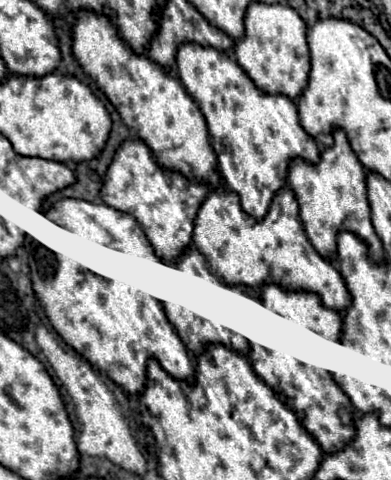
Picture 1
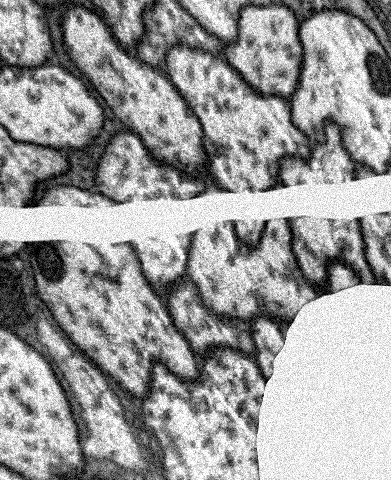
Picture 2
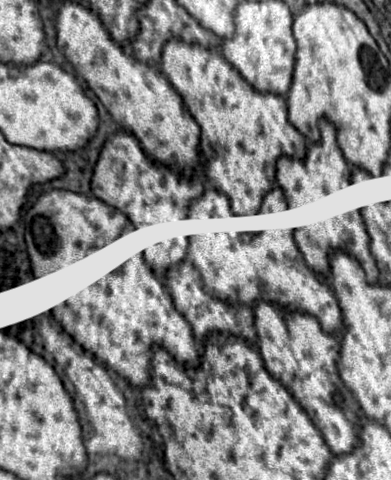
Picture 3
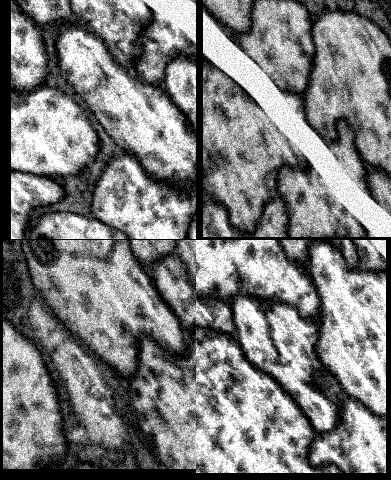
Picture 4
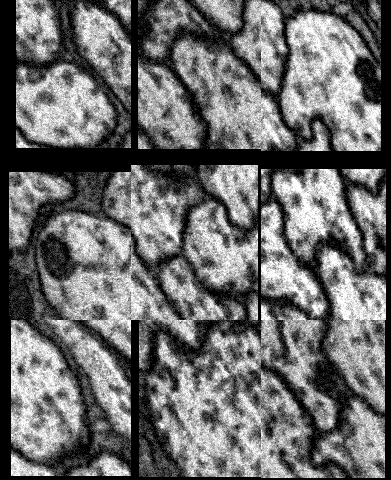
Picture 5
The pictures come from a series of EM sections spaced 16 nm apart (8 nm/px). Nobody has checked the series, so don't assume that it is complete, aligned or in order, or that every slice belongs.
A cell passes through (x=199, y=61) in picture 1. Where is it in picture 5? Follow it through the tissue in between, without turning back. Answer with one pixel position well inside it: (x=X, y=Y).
(x=251, y=128)

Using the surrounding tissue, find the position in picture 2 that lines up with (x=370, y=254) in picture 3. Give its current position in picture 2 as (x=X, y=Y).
(x=367, y=262)

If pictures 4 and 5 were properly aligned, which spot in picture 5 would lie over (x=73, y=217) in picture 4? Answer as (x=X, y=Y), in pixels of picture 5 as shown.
(x=83, y=217)

